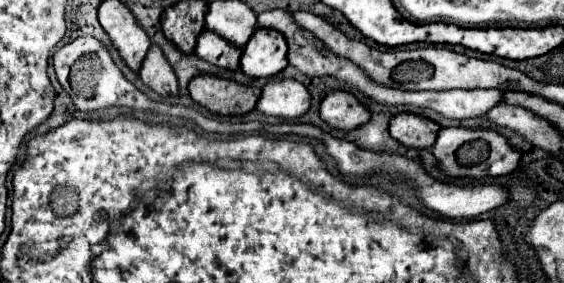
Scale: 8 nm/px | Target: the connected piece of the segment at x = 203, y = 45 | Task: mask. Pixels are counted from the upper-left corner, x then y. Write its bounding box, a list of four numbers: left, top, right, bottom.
[195,30,241,70]

